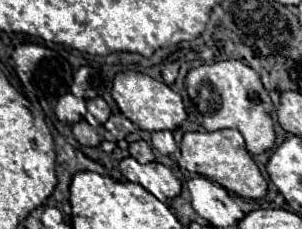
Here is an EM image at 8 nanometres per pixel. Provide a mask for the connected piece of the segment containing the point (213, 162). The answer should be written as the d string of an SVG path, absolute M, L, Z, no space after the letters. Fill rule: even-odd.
M238 130L186 132L180 142L180 151L181 157L178 164L188 172L206 176L206 178L218 182L220 186L224 186L226 190L242 196L242 198L258 200L266 194L266 180L260 174L252 156L248 154L248 150L244 146L244 138Z

